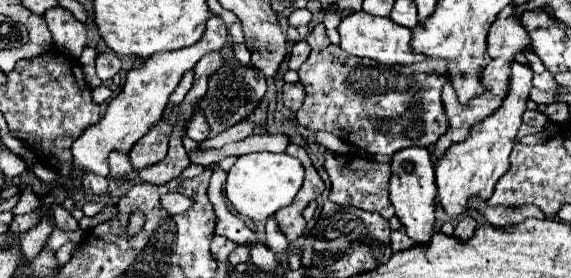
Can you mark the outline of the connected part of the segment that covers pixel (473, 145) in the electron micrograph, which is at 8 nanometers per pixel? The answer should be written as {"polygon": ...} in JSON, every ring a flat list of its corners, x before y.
{"polygon":[[513,62,511,66,513,76,509,84,509,94,503,102,503,106,493,112,493,116,485,118,481,124,473,126,471,134,467,140,451,144,449,152,441,156,441,160,435,160,435,184,437,184,437,194,439,194,439,204,443,206,445,214,449,218,459,218,469,210,469,198,481,198,489,200,493,194,493,188,497,180,509,170,509,154,515,142,515,134,521,126,521,116,527,110,527,100,529,92,533,88,531,78,533,70,529,66,521,66,519,62]]}

